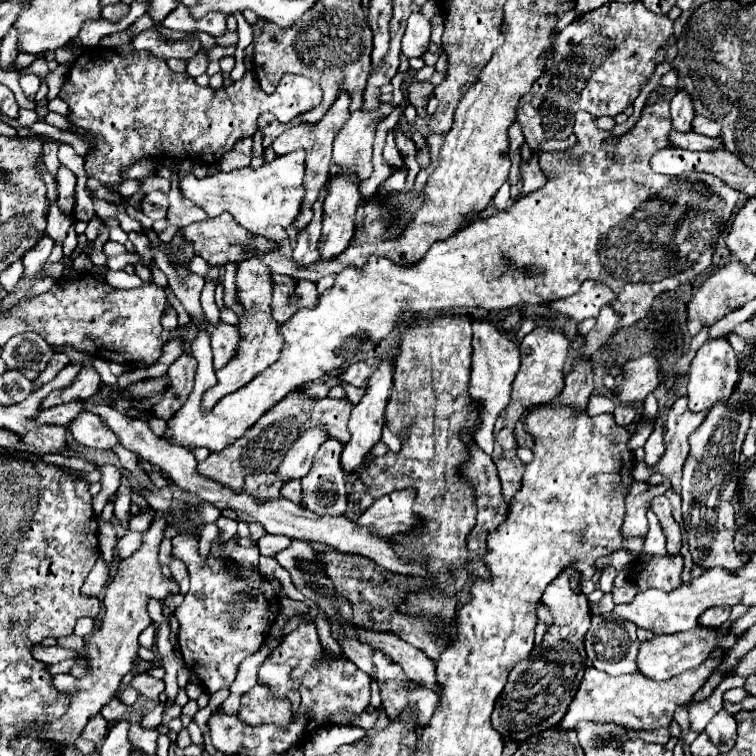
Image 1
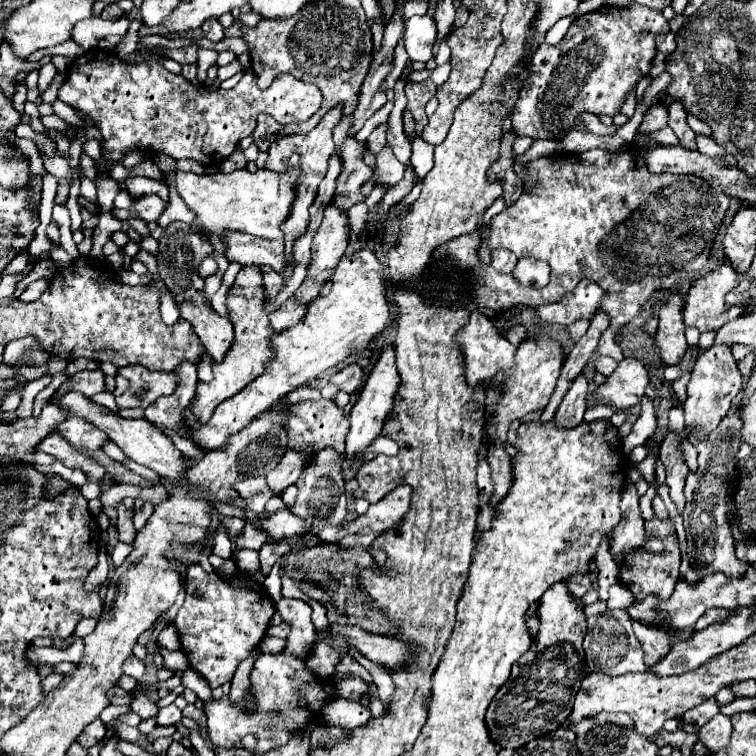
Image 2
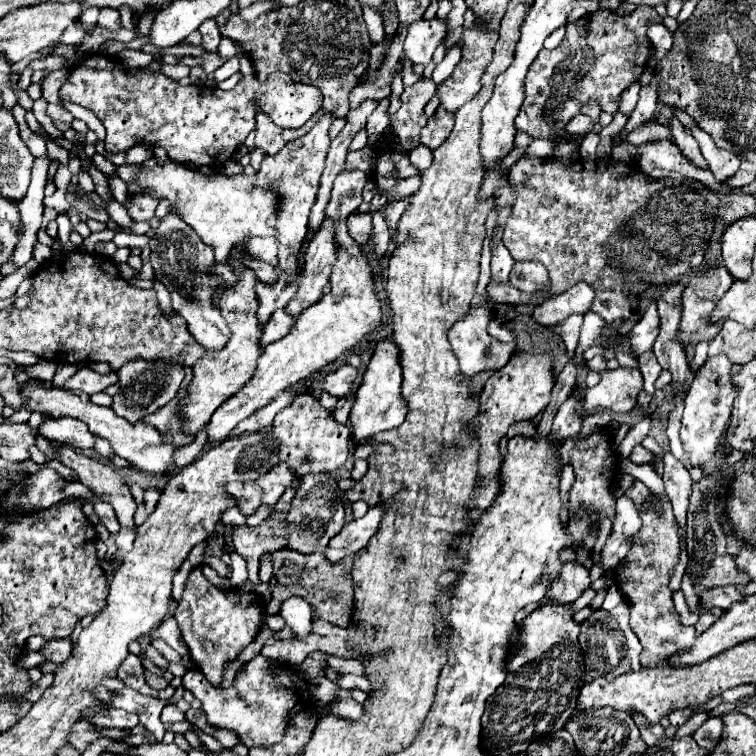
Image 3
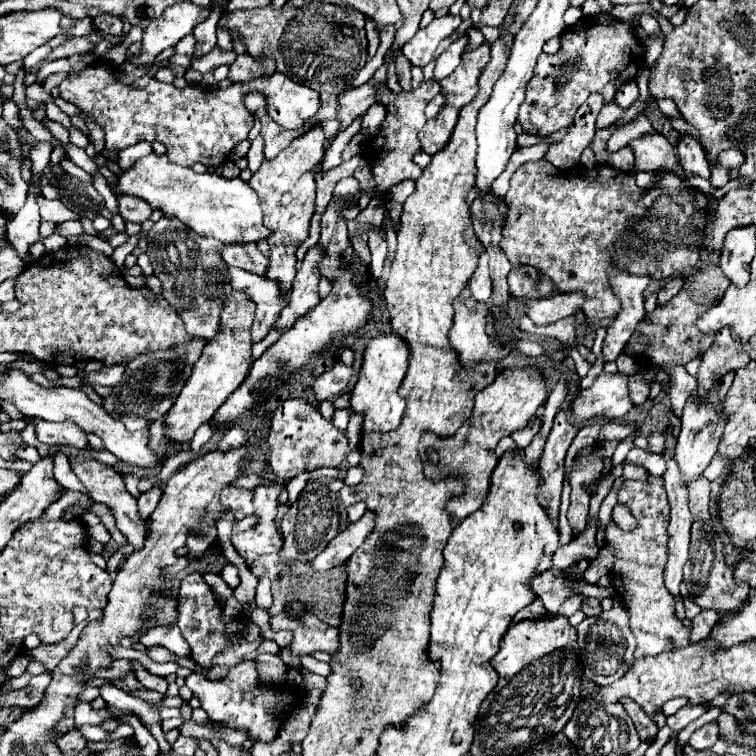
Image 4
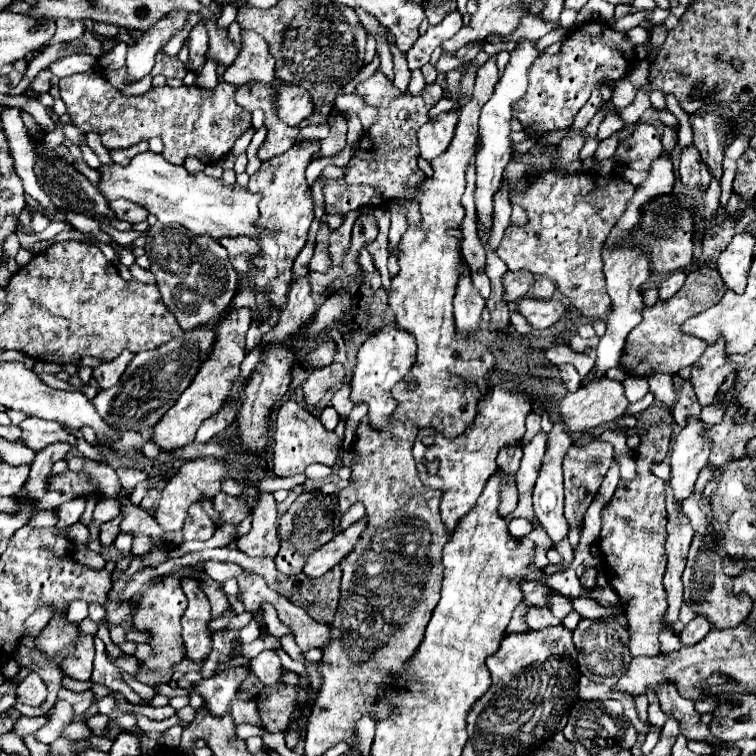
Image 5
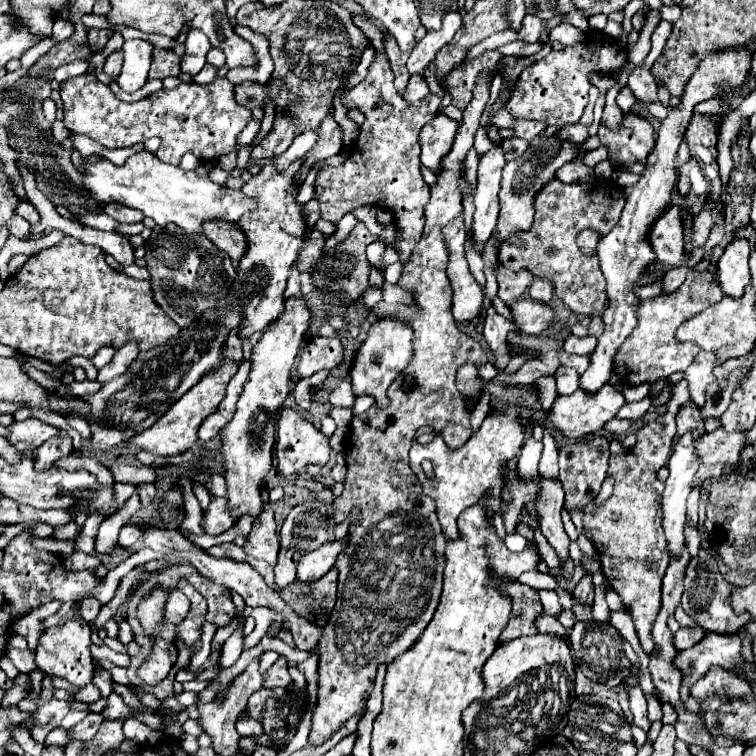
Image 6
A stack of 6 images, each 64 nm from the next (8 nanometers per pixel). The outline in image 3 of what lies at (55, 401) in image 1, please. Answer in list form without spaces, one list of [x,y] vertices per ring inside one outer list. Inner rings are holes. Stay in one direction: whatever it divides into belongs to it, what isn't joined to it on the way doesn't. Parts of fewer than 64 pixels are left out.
[[[80,368],[73,377],[66,381],[64,387],[70,390],[82,390],[86,394],[94,394],[94,392],[106,390],[116,380],[118,380],[116,372],[98,374],[98,372],[90,370],[90,368]]]

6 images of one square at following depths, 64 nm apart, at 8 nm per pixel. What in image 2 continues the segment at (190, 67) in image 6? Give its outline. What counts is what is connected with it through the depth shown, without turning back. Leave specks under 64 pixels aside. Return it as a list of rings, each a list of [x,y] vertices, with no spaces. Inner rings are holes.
[[[208,18],[208,20],[204,20],[204,24],[202,24],[200,28],[204,30],[204,36],[206,36],[208,40],[212,40],[212,42],[218,42],[218,40],[224,38],[224,28],[222,28],[222,24],[218,22],[218,18]]]

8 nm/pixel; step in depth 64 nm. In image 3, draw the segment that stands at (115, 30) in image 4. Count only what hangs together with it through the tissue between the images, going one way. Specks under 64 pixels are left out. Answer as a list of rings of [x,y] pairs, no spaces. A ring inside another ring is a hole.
[[[104,8],[100,12],[100,18],[98,18],[98,24],[104,26],[104,28],[110,28],[110,30],[118,30],[122,24],[120,24],[120,12],[114,10],[114,8]]]

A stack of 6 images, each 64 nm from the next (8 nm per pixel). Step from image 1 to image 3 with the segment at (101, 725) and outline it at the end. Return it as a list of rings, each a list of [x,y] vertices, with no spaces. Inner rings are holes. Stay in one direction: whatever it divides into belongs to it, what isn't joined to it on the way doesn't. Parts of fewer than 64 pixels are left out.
[[[78,722],[72,732],[68,734],[68,744],[72,744],[76,750],[84,752],[94,740],[100,738],[100,728],[90,722]]]

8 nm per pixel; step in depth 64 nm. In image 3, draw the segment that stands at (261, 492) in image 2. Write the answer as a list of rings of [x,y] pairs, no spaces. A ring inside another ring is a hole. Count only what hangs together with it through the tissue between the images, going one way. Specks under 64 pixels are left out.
[[[256,480],[252,482],[232,482],[228,484],[228,494],[232,494],[236,498],[236,504],[240,506],[240,510],[250,516],[254,514],[262,504],[260,504],[260,492],[262,488],[258,486]]]

